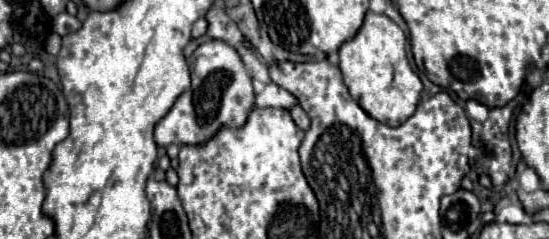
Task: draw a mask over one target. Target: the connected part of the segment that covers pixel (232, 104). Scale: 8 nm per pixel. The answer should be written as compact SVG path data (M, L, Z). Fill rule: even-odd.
M206 40L190 56L190 90L182 92L170 112L156 124L158 146L202 144L222 126L242 126L254 104L252 80L238 52L222 40Z

